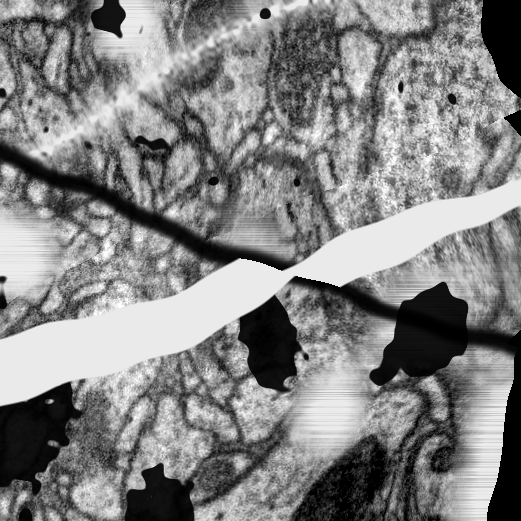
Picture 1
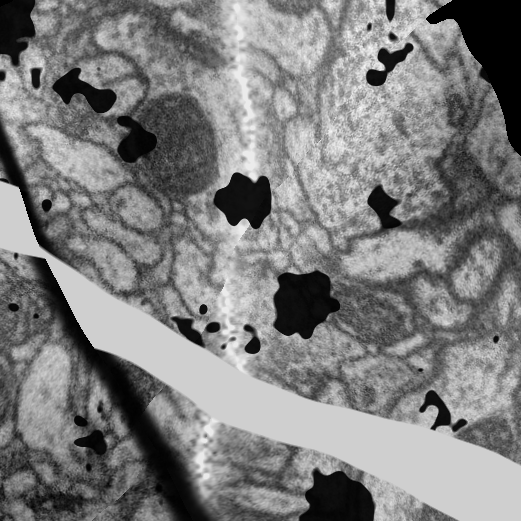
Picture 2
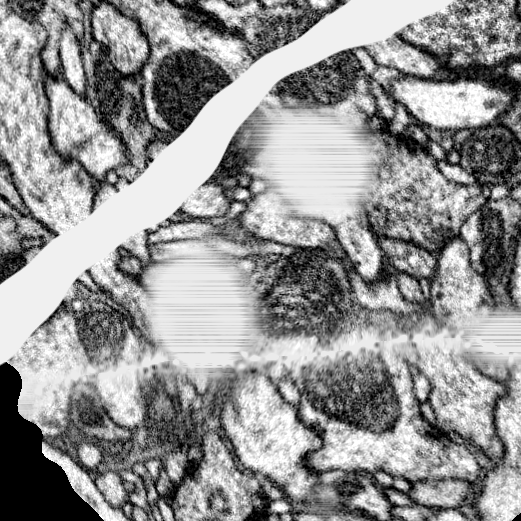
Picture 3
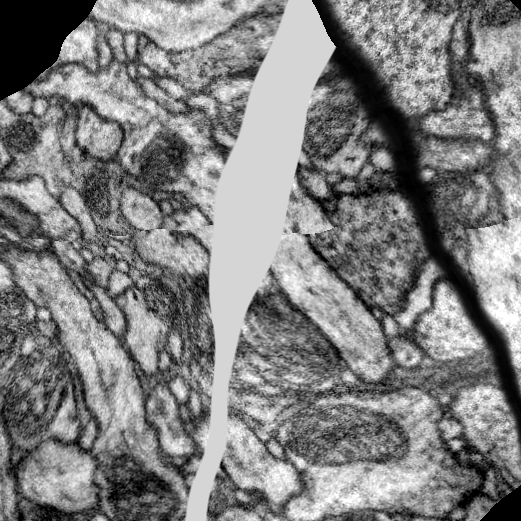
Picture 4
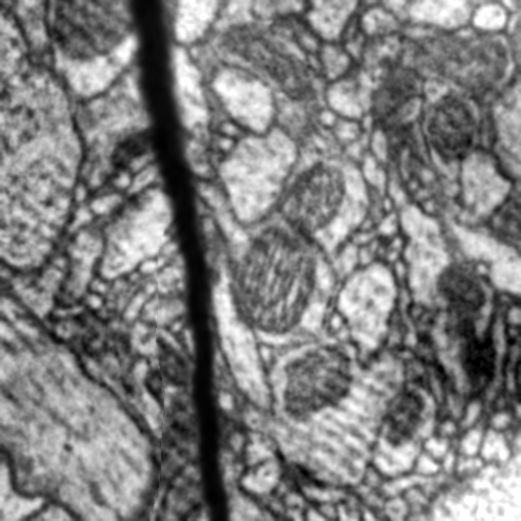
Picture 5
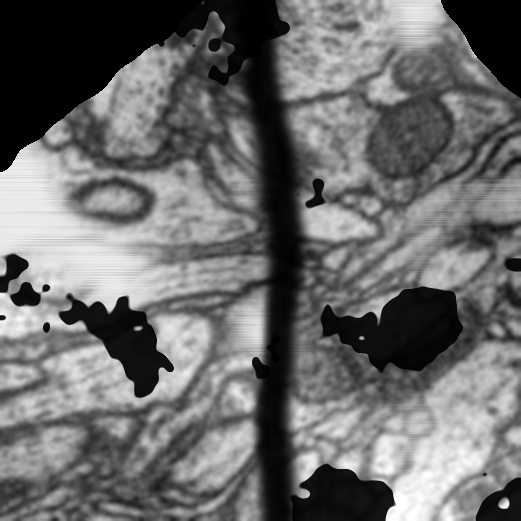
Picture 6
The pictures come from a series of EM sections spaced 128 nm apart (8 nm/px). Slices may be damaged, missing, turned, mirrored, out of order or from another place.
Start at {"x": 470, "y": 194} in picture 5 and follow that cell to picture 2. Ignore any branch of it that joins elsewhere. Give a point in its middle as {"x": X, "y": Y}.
{"x": 42, "y": 409}

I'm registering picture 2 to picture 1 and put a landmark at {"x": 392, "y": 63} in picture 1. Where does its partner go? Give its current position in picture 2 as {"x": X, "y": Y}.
{"x": 329, "y": 113}

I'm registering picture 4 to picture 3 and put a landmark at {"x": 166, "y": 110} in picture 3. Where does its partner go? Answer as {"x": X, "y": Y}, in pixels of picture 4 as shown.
{"x": 142, "y": 179}

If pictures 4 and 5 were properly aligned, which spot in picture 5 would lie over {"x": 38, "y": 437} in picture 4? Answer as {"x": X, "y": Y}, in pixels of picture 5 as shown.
{"x": 463, "y": 165}

